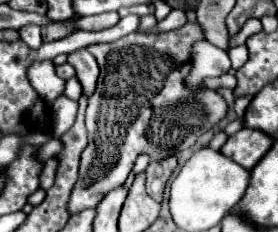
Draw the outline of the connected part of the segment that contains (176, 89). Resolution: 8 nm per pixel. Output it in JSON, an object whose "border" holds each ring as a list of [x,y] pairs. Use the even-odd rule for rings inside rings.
{"border":[[[196,21],[168,33],[132,33],[114,43],[88,47],[100,65],[100,77],[88,99],[88,147],[80,157],[80,177],[68,203],[70,213],[96,207],[108,191],[124,185],[138,155],[146,153],[152,161],[160,161],[190,149],[200,135],[226,117],[228,103],[222,95],[214,89],[192,93],[184,83],[192,71],[192,45],[202,39],[202,27]]]}

